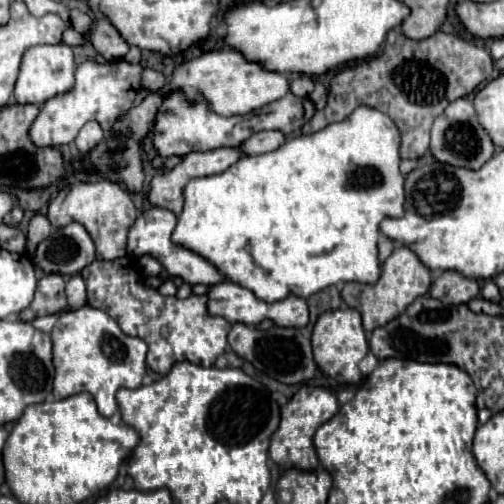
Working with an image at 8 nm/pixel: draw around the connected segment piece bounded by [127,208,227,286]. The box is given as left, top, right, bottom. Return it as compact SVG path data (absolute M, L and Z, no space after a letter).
M151 208L147 212L143 212L135 224L131 226L129 230L129 240L127 240L127 254L129 256L145 256L145 254L151 254L155 260L159 260L165 270L171 274L171 276L179 276L183 278L185 282L189 284L205 284L205 286L213 286L213 284L219 284L219 282L225 282L227 278L209 262L205 260L203 256L195 254L193 250L187 250L183 246L177 246L171 242L171 234L177 226L177 216L171 212L171 210L165 210L165 208Z

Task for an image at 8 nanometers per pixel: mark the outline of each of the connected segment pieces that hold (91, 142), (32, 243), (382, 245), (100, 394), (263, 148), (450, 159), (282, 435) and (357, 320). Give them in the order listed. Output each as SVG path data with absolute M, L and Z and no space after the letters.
M87 122L87 126L83 126L83 130L79 132L79 136L75 138L75 146L79 150L79 154L87 154L91 148L95 148L99 142L103 140L103 130L97 122Z
M41 212L33 214L31 222L29 222L29 234L27 234L27 252L33 254L35 252L35 246L47 238L47 234L53 232L53 224L49 222L49 218Z
M381 236L381 240L379 240L379 260L385 262L385 260L391 256L393 250L395 250L393 240L389 240L387 236Z
M83 306L75 312L63 312L51 330L51 338L55 362L53 394L57 400L79 392L89 392L95 398L99 412L109 418L117 412L117 390L141 386L141 380L147 372L147 344L141 338L123 334L117 322L103 310Z
M267 130L267 132L259 132L253 134L247 142L243 142L243 150L247 150L247 156L255 156L255 154L265 154L265 152L273 152L277 150L281 144L285 144L285 134L279 130Z
M459 98L451 102L445 112L435 118L431 128L431 154L441 164L459 166L467 170L479 170L487 160L493 158L495 144L485 132L485 128L479 124L471 98Z
M301 386L293 398L281 408L281 424L271 436L271 446L269 446L269 456L283 468L287 466L299 466L301 470L315 470L319 466L315 446L313 446L313 434L315 430L333 418L339 410L337 396L321 386Z
M337 308L323 312L313 328L313 356L317 366L331 378L335 378L339 384L359 384L363 380L363 374L359 370L359 362L369 352L369 344L365 338L365 328L361 322L361 314L353 308Z

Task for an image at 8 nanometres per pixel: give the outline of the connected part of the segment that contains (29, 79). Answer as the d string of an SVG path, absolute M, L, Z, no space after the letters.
M55 44L55 46L33 46L27 50L21 62L19 78L15 84L15 98L19 104L45 104L49 98L57 94L65 94L75 84L75 58L73 50L67 44Z

